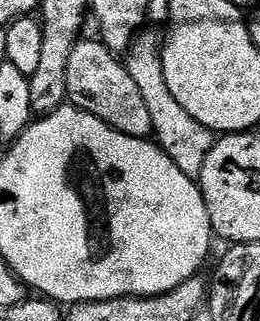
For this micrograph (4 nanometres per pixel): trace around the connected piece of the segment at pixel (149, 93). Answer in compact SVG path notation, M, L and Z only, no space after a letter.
M143 33L132 43L125 55L125 62L129 69L129 77L137 81L137 89L141 89L141 97L149 109L149 117L153 121L153 139L159 148L185 173L189 178L198 180L201 169L205 165L205 157L209 149L213 149L216 136L201 121L189 117L181 105L169 93L169 85L165 85L163 76L163 53L160 40Z

